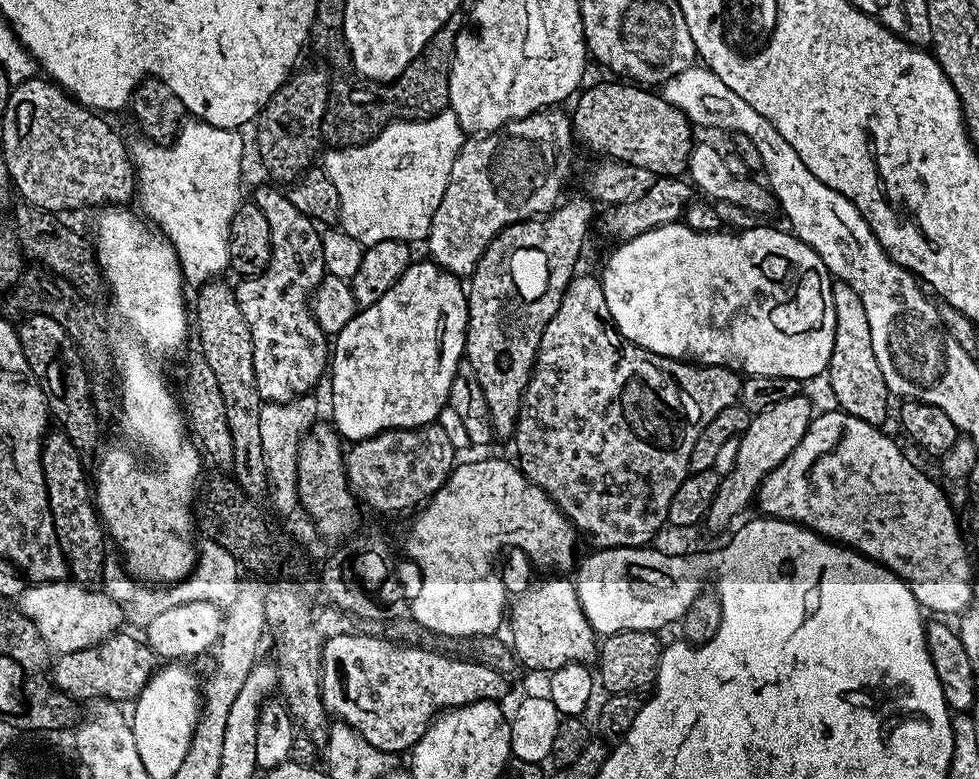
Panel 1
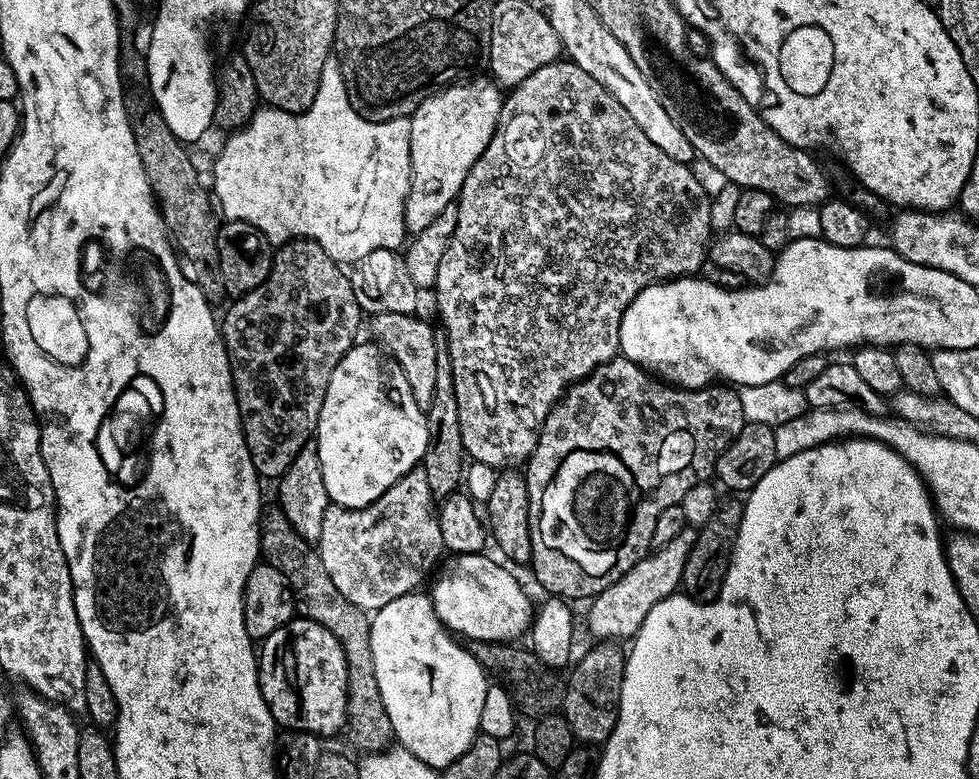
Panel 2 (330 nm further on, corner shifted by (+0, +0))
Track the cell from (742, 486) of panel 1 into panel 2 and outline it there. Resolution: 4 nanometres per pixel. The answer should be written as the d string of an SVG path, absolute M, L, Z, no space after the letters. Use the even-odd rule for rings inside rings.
M686 526L678 534L678 538L666 542L666 546L649 551L618 582L606 586L591 601L588 608L588 628L600 642L624 642L635 637L636 631L646 622L646 614L658 606L667 596L677 595L684 579L686 558L694 546L698 532L695 527Z

